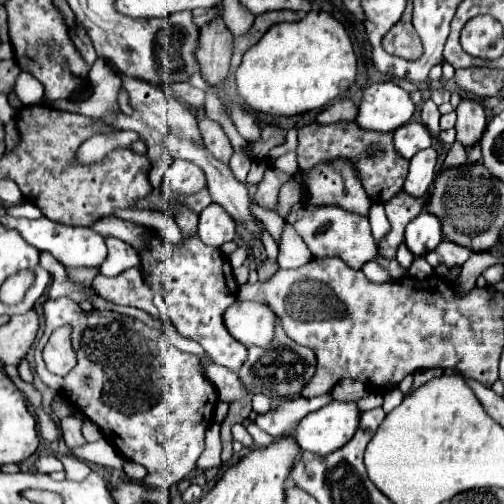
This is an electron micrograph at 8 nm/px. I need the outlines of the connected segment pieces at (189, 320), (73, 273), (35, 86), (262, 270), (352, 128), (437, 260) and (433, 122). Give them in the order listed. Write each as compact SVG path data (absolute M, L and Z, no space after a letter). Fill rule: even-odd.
M152 232L140 252L140 270L144 274L144 282L152 290L162 292L170 322L184 338L196 340L210 358L230 370L238 370L244 364L246 346L232 338L224 326L224 312L234 304L238 284L234 280L232 266L220 248L202 244L198 236L184 236L182 244L174 246L162 240L160 234Z
M69 268L68 276L75 284L83 286L86 291L93 290L92 282L95 276L99 273L96 268Z
M20 72L20 76L16 78L14 94L18 96L18 100L20 100L24 106L40 104L40 102L44 100L42 82L36 80L36 78L34 78L32 74L28 74L28 72Z
M268 258L264 260L264 262L260 262L258 264L258 276L262 278L262 280L268 280L276 270L278 270L280 266L278 266L278 262L270 262Z
M340 120L334 124L312 122L304 128L300 128L296 156L298 156L298 166L302 172L308 172L322 162L334 162L340 158L348 160L354 166L354 170L358 172L358 178L360 178L364 190L368 192L368 196L382 204L388 202L392 196L396 196L402 190L406 174L408 174L408 160L400 158L394 152L392 134L364 132L356 126L356 122L346 122L346 120ZM372 146L378 146L378 150L370 152Z
M442 240L440 246L436 250L430 252L430 256L426 256L430 260L430 264L436 268L440 264L444 266L462 266L468 258L470 258L470 250L464 246L456 246L454 242Z
M428 98L428 100L424 102L424 106L422 106L422 124L430 130L430 134L440 134L438 120L440 120L438 106Z

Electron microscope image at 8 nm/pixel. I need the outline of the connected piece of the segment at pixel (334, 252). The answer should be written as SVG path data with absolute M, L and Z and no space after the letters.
M300 202L290 210L286 222L296 228L296 232L302 236L314 258L338 256L350 268L360 270L366 262L378 256L378 242L372 236L370 222L368 218L360 218L358 214L348 214L346 210L340 210L336 206L312 206Z

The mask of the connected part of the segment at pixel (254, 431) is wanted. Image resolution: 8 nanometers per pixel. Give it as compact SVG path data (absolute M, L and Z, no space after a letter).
M250 426L248 430L250 430L252 438L256 440L256 446L258 446L258 448L264 448L264 446L268 446L268 444L272 444L272 442L274 442L274 438L272 438L272 436L264 434L264 432L262 432L262 430L258 430L256 426Z

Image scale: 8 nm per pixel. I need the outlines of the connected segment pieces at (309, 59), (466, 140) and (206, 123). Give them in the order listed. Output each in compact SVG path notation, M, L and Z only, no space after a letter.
M310 10L300 22L272 26L258 44L254 44L242 56L242 64L236 70L236 90L240 100L256 114L268 114L274 118L296 116L308 110L320 110L330 100L338 98L356 80L356 54L352 50L346 28L326 12Z
M462 98L456 108L456 140L466 148L476 144L486 128L486 112L478 100Z
M210 118L200 120L198 126L200 126L200 132L202 132L202 140L204 140L206 148L212 152L212 156L216 160L228 164L228 160L234 154L234 150L232 150L232 144L230 144L228 136L222 130L222 126L216 124L216 122L212 122Z

